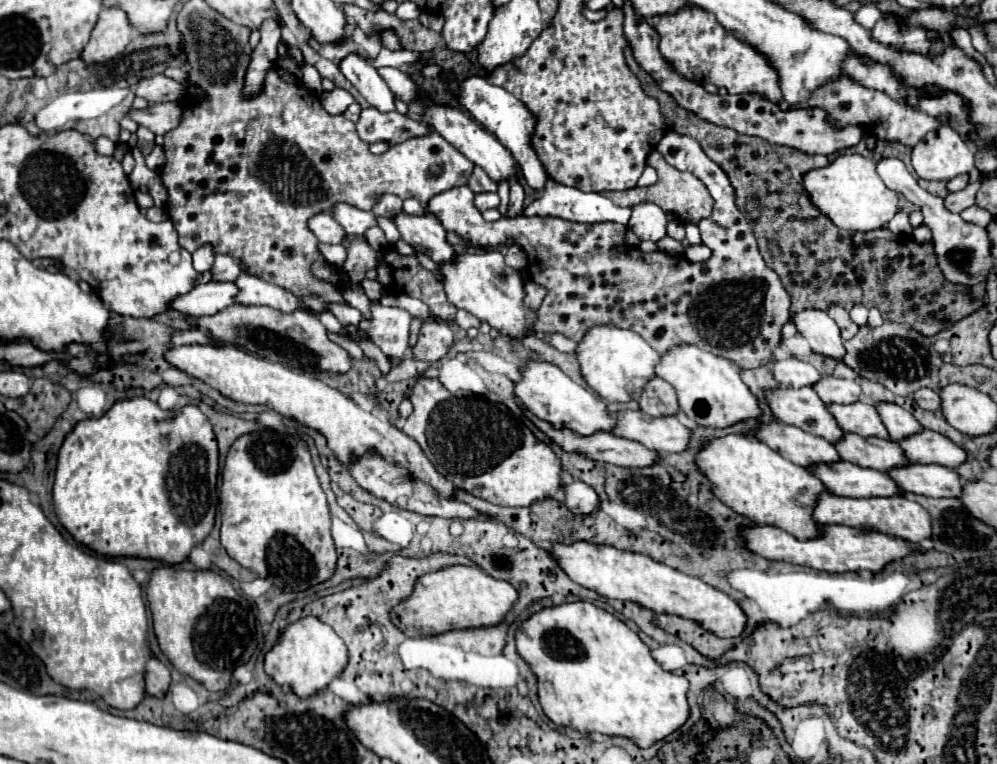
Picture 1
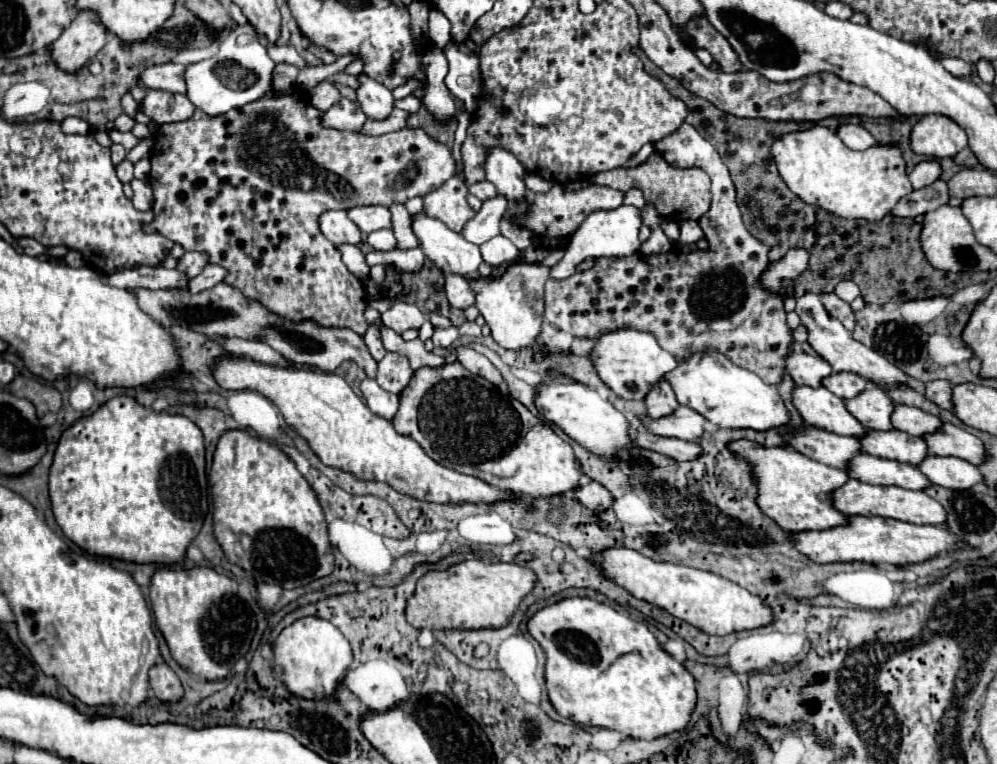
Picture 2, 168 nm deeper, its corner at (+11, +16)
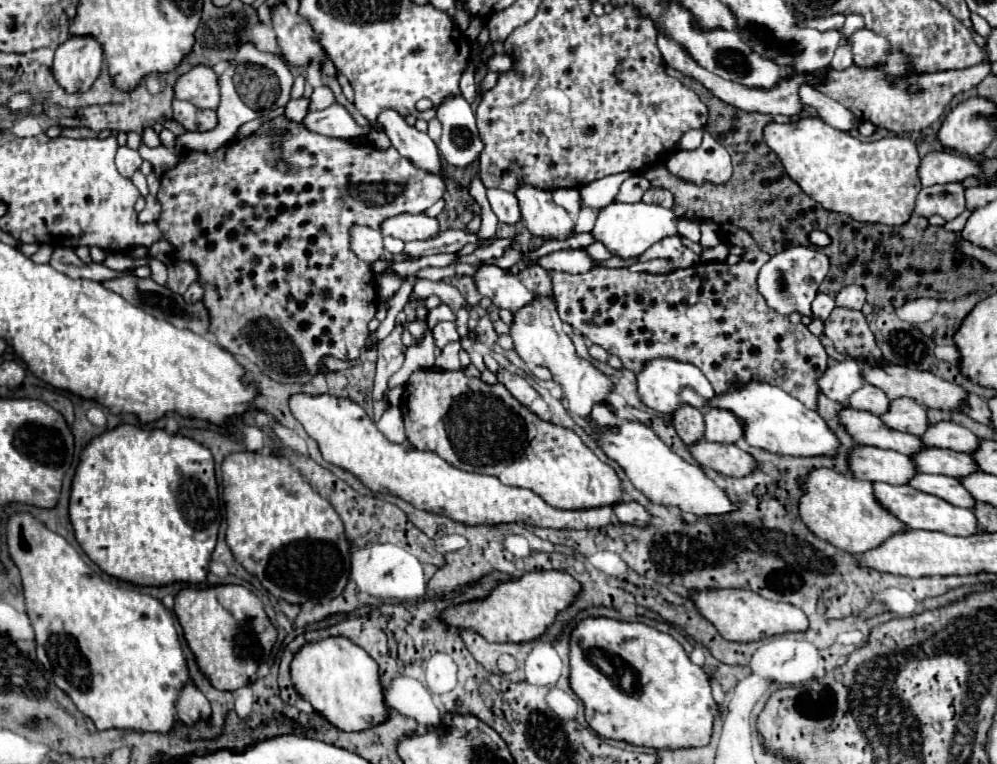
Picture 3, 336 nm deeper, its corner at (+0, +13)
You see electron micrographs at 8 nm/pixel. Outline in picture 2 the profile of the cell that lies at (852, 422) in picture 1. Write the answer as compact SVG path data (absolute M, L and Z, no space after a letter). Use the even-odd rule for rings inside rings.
M870 384L866 392L860 392L858 396L844 400L846 410L856 418L866 424L870 430L892 430L890 424L890 414L894 410L892 400L880 390L878 386Z

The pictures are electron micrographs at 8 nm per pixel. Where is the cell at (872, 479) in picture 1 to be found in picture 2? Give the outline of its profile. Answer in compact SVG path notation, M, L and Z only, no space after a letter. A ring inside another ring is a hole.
M870 454L854 456L854 460L850 460L848 476L866 484L900 486L908 490L924 490L926 486L930 486L928 478L920 474L914 466L898 464L894 460L878 460Z

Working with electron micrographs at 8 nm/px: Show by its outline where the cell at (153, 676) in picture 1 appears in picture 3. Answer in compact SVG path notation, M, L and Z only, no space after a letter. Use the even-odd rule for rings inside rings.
M185 685L179 701L177 701L177 717L183 725L195 725L199 721L209 721L211 719L211 705L207 697L195 687L195 685Z

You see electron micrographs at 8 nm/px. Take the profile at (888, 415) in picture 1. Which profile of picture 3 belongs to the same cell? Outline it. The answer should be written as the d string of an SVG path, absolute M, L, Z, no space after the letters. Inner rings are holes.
M941 421L941 423L929 425L923 439L929 447L963 451L969 455L973 455L981 443L981 439L977 435L973 435L969 429L965 429L963 425L957 425L953 421Z

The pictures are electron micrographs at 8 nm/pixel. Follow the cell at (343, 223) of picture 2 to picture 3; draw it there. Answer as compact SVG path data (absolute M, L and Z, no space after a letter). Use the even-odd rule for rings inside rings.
M353 225L351 227L351 249L365 263L375 263L383 255L383 237L381 231L371 227Z

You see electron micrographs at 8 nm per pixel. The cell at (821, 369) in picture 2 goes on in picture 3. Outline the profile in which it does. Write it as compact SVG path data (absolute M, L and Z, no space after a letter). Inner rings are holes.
M853 357L843 361L831 361L825 375L819 379L821 393L833 401L849 401L849 395L861 389L867 381L861 375L861 363Z

